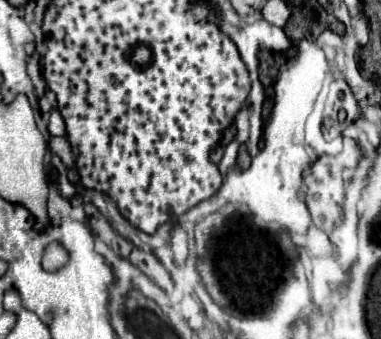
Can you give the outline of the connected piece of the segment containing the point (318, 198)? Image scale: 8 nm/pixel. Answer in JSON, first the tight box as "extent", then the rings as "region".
{"extent":[304,139,362,233],"region":[[[344,139],[344,149],[340,155],[320,155],[306,171],[304,171],[304,201],[312,215],[312,221],[318,229],[330,233],[344,219],[344,169],[356,169],[362,157],[362,147],[354,139]]]}

